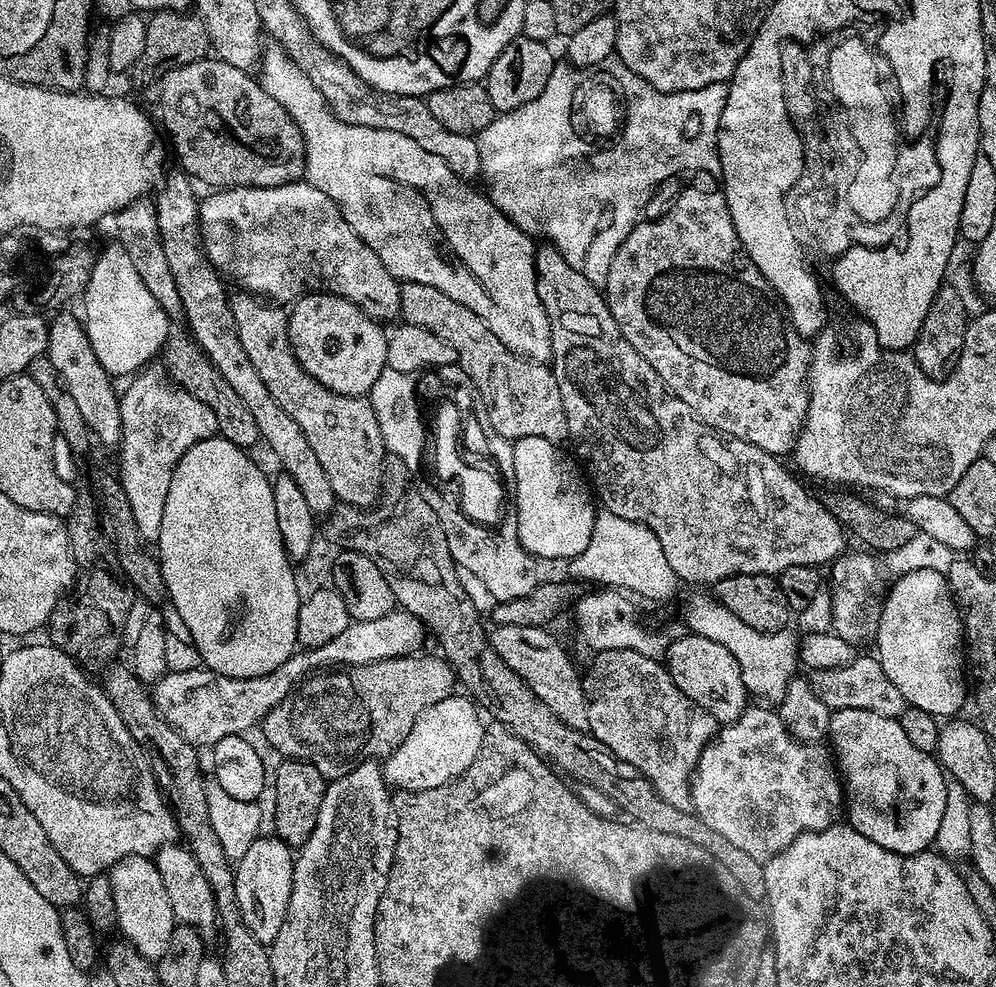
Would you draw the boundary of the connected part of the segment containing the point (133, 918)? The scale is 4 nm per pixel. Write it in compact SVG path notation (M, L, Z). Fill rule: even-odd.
M127 856L112 867L107 877L114 890L118 932L124 935L121 937L148 960L160 960L178 921L170 906L170 898L166 898L166 886L162 886L162 874L158 874L155 859Z

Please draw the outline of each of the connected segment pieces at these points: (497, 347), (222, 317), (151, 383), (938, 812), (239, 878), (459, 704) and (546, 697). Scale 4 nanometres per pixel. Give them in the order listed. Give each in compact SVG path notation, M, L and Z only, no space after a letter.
M401 283L400 316L403 323L422 326L430 330L430 334L438 334L442 342L454 346L456 363L474 382L497 436L513 442L522 438L546 438L557 442L569 439L562 394L547 363L510 351L474 310L466 310L462 302L454 302L454 298L442 294L442 290L434 286Z
M175 170L164 180L160 189L154 192L156 217L158 218L158 234L162 234L162 250L166 250L166 262L170 262L170 274L174 274L174 282L178 286L178 298L183 319L188 319L190 334L204 352L206 358L230 382L230 386L242 398L246 410L254 417L254 422L260 431L260 439L270 451L276 455L276 460L283 471L294 478L298 490L306 498L310 510L317 518L327 517L336 507L338 501L334 489L330 486L330 478L326 478L326 470L322 470L318 458L310 442L306 442L306 434L298 427L298 422L274 402L270 390L266 390L266 382L258 378L258 370L246 355L242 342L238 340L238 330L234 326L234 314L229 289L225 281L217 274L212 263L204 256L200 246L200 205L198 195L192 187L193 181L183 170Z
M148 366L139 374L131 377L128 389L123 389L120 396L120 417L122 418L122 434L118 445L118 452L120 452L120 472L118 471L118 479L122 490L126 494L126 502L130 502L130 514L134 516L134 526L138 526L138 534L145 540L145 542L156 542L160 539L160 531L162 530L162 510L166 506L166 494L170 490L170 478L174 478L174 470L178 466L178 462L182 458L182 454L186 454L186 450L190 450L190 446L194 446L198 442L202 442L206 438L217 435L220 427L218 426L218 418L214 418L214 410L210 410L210 406L206 406L206 402L198 402L198 398L194 398L194 394L190 394L186 390L176 387L175 384L169 381L166 372L159 367L152 368Z
M835 710L830 718L827 739L834 753L835 763L842 777L846 801L846 820L858 834L866 834L870 842L878 842L882 850L913 856L927 852L935 845L938 825L942 823L942 809L946 807L948 780L940 761L931 752L918 750L906 738L899 719L882 718L870 710Z
M262 834L235 861L236 897L242 914L242 922L266 946L271 946L274 938L278 938L278 930L282 930L282 922L286 922L286 914L290 906L290 894L294 891L294 852L287 844L274 834Z
M453 694L436 702L434 706L428 707L415 720L415 724L405 742L398 746L398 750L387 757L382 764L384 780L389 787L397 791L421 792L422 790L433 789L436 786L445 785L467 770L470 763L474 762L478 750L482 748L481 742L484 737L486 726L480 720L480 710L471 697L464 694Z
M498 625L491 629L490 635L498 658L502 658L502 662L506 662L506 666L510 666L510 670L514 670L514 674L518 674L518 678L522 678L522 682L526 682L526 686L530 686L530 690L542 698L542 702L546 702L546 706L550 706L550 710L554 710L554 714L566 722L566 726L587 732L588 703L581 669L576 669L567 650L548 632L547 627Z

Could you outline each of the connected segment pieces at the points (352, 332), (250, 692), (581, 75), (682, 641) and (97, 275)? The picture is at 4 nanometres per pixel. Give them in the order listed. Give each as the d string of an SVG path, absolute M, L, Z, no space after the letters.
M310 292L307 296L301 296L288 312L288 337L298 362L322 386L347 396L367 397L374 382L378 382L378 374L382 374L386 367L388 337L385 329L380 328L383 327L361 308L354 306L352 300L334 296L331 292Z
M393 610L382 618L369 620L352 620L326 646L306 648L292 653L290 659L282 662L278 670L254 678L230 678L210 672L201 666L189 672L165 672L161 680L155 681L150 695L160 717L186 742L197 746L211 746L222 738L244 736L252 727L263 725L266 714L274 710L282 698L286 698L292 689L305 676L317 671L327 670L333 666L345 664L369 664L382 662L399 656L410 656L421 651L424 644L426 627L423 621L406 610Z
M619 62L613 63L608 76L612 80L588 80L589 73L582 68L573 68L567 63L557 63L550 74L550 82L546 82L546 90L534 102L526 102L526 106L518 106L518 110L510 110L497 115L495 120L486 126L476 136L478 154L482 158L480 176L488 183L486 195L491 200L492 205L500 211L503 216L513 220L516 225L529 234L541 232L547 243L554 245L578 270L578 274L590 278L590 282L595 288L603 289L606 282L606 274L610 274L610 262L614 262L614 254L618 254L618 246L626 242L630 230L634 225L639 224L645 215L644 207L652 200L652 195L656 192L656 187L663 180L668 180L671 176L676 176L679 172L713 172L720 171L720 155L718 154L718 134L720 133L720 123L722 122L722 110L726 106L728 97L728 85L711 84L702 86L698 90L686 90L685 92L659 92L650 86L646 81L634 74L627 66Z
M691 634L675 637L667 650L666 667L670 678L674 678L674 686L678 686L686 698L698 702L702 710L716 719L717 725L732 724L749 707L750 693L744 684L742 670L734 654L730 654L722 642L710 642Z
M112 246L97 255L82 303L82 323L90 346L96 360L102 362L113 378L128 378L139 373L151 361L148 359L155 352L157 355L170 339L170 318L164 313L164 307L158 298L154 298L154 294L150 294L150 290L146 290L146 282L138 278L138 270L134 270L130 254L119 246Z

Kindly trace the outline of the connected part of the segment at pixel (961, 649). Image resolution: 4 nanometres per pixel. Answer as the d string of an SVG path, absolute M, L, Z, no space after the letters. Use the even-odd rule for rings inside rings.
M922 569L895 577L884 598L876 640L875 655L882 670L886 670L886 678L890 678L890 682L904 692L905 705L926 710L926 714L940 718L952 718L959 713L956 711L964 704L964 680L966 684L966 641L964 622L948 585L947 575L941 575L938 570Z

